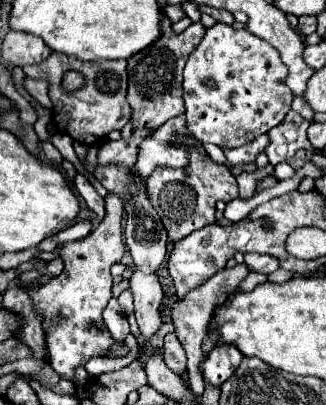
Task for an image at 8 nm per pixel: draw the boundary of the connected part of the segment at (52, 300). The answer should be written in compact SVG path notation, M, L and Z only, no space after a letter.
M109 194L105 198L105 210L107 216L101 220L101 224L93 230L91 236L77 242L59 244L59 258L63 260L63 272L33 292L33 306L43 324L45 344L49 350L49 364L61 378L71 382L75 382L75 368L85 366L87 360L93 356L119 358L129 354L125 342L121 352L113 352L113 346L117 342L107 332L101 318L111 298L111 286L113 286L109 268L115 262L119 262L125 254L121 236L123 202L115 194Z

